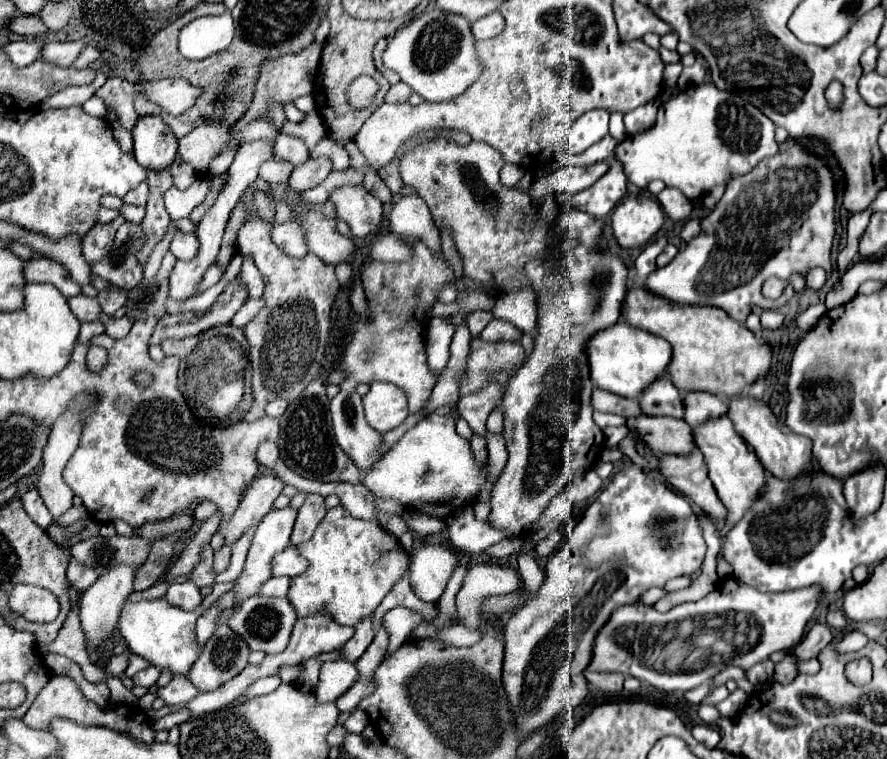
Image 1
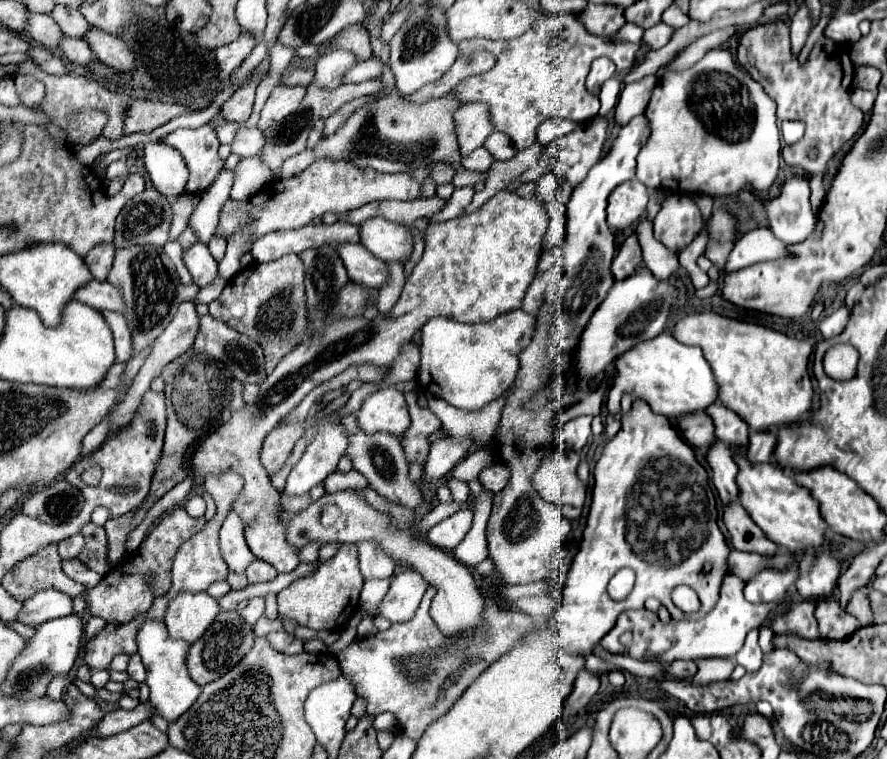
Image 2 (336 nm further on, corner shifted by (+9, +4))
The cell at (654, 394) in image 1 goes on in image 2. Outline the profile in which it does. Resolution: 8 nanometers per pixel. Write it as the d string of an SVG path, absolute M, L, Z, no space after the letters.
M694 412L694 416L680 416L678 426L684 438L696 448L710 448L716 442L714 422L704 412Z

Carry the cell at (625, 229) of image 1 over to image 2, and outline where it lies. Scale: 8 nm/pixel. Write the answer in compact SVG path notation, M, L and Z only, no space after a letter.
M636 178L620 184L608 200L608 224L614 230L626 230L634 226L646 212L650 190Z

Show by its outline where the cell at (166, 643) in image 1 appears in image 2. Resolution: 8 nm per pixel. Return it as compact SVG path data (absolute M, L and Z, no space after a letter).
M146 620L138 632L138 654L142 656L142 662L146 666L146 684L150 688L150 704L156 708L156 712L166 718L170 724L176 722L200 696L202 688L192 682L186 670L186 652L188 644L182 644L180 640L172 640L164 622Z

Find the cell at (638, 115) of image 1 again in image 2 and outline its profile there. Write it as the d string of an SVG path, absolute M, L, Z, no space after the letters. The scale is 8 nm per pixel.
M548 118L548 120L544 120L544 122L538 126L536 140L546 146L546 144L550 144L552 140L556 140L558 136L572 132L574 128L576 128L576 124L570 122L570 120L566 120L566 118Z

